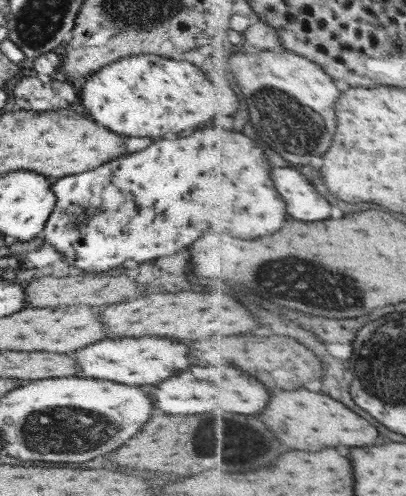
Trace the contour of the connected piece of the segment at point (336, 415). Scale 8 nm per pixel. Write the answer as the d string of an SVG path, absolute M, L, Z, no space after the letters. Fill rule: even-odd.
M293 390L271 396L271 404L267 404L267 412L261 414L261 420L275 432L275 436L293 450L319 450L321 446L365 446L373 444L379 436L377 428L351 412L345 404L333 400L331 396L317 394L311 390Z

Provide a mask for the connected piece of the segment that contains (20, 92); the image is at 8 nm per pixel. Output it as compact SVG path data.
M19 77L9 88L9 101L21 111L47 112L55 108L61 109L69 106L69 102L73 102L75 86L77 84L69 84L59 77Z

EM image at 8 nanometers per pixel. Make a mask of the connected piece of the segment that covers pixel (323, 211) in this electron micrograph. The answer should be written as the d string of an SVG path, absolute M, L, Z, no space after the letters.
M275 168L275 184L287 200L287 210L297 220L325 220L331 216L331 204L309 184L309 180L293 168Z

